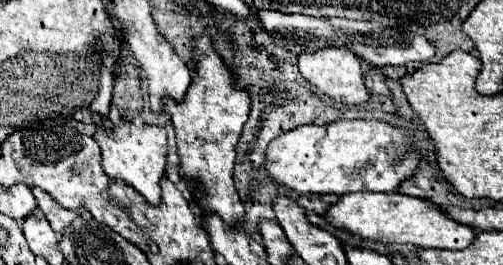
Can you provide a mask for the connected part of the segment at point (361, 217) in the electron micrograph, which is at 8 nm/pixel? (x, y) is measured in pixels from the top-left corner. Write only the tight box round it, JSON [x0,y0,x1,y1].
[326,193,478,249]

